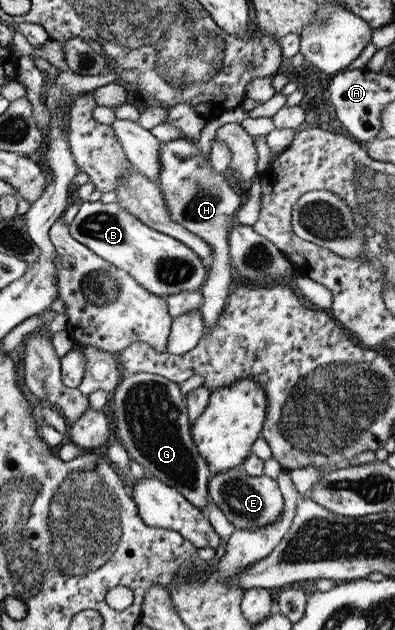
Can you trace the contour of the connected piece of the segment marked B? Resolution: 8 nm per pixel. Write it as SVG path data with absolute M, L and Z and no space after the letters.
M116 200L111 203L82 201L67 228L68 234L76 242L112 266L124 270L144 290L157 297L196 291L206 279L208 268L203 266L202 260L188 246L146 226Z

